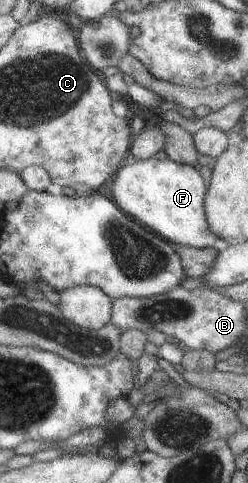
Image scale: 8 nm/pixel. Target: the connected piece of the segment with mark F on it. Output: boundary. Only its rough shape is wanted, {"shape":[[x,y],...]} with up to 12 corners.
{"shape":[[172,159],[125,162],[111,197],[172,244],[219,246],[207,181]]}

